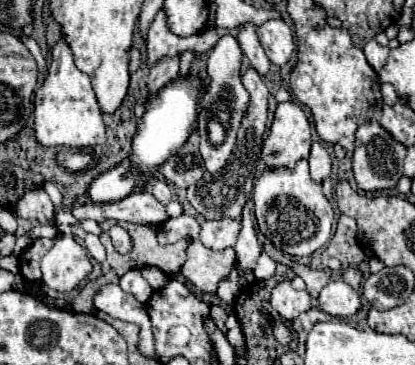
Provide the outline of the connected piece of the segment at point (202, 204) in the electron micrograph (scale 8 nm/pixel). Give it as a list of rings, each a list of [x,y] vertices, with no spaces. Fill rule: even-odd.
[[[254,68],[242,70],[242,84],[250,94],[246,114],[242,118],[242,124],[238,128],[238,138],[236,138],[236,148],[232,150],[232,156],[226,164],[226,168],[218,174],[204,174],[196,184],[188,186],[186,198],[188,202],[200,212],[206,220],[218,220],[218,218],[240,218],[242,206],[250,200],[252,194],[252,182],[254,174],[260,164],[260,152],[262,152],[262,142],[264,142],[264,132],[266,132],[266,120],[268,120],[268,88],[262,82],[262,76]]]

